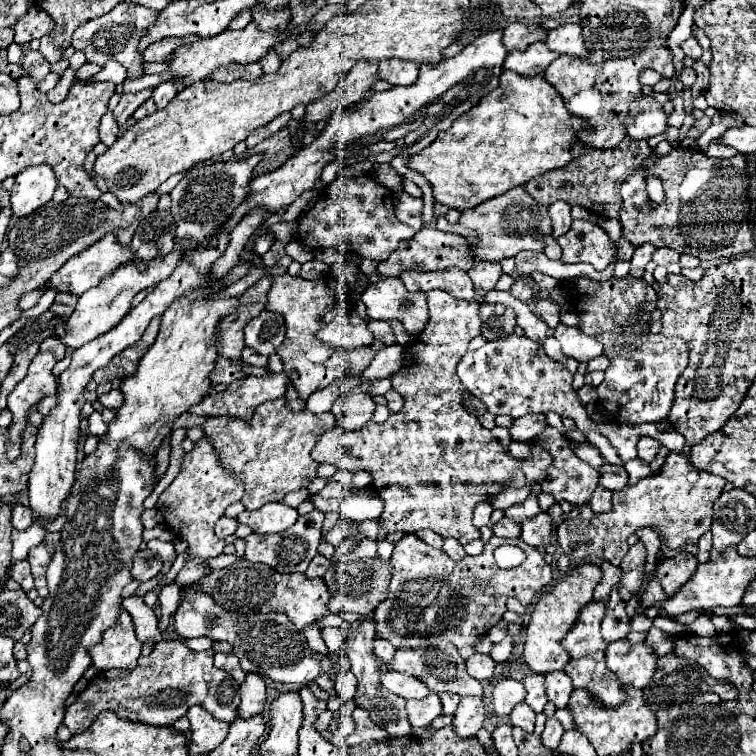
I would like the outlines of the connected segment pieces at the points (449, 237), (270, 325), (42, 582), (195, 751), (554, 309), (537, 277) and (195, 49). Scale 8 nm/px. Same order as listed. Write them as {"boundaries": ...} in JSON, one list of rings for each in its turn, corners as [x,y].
{"boundaries":[[[[422,227],[414,239],[410,241],[402,241],[402,245],[386,259],[386,261],[380,261],[376,265],[376,273],[380,277],[398,277],[398,273],[402,273],[402,269],[410,269],[414,265],[422,267],[422,269],[446,269],[446,267],[460,267],[464,271],[468,271],[470,267],[474,267],[474,255],[470,253],[470,245],[466,243],[466,239],[458,233],[448,233],[448,231],[440,231],[440,229],[434,229],[434,227]]],[[[264,309],[258,317],[254,317],[246,325],[244,333],[248,347],[252,347],[260,355],[272,355],[286,337],[284,317],[280,313],[272,313]]],[[[48,533],[46,535],[46,543],[36,545],[28,553],[32,575],[34,575],[34,581],[36,581],[36,591],[40,593],[40,597],[46,597],[46,593],[48,593],[48,587],[46,587],[46,567],[50,563],[50,557],[54,555],[56,545],[58,545],[58,533]]],[[[194,705],[186,715],[190,719],[192,731],[190,755],[208,755],[222,743],[222,739],[226,739],[228,723],[214,719],[202,705]]],[[[542,297],[542,299],[538,299],[536,301],[536,305],[534,305],[534,311],[536,311],[536,315],[538,317],[542,317],[546,323],[548,323],[548,327],[556,327],[558,323],[560,323],[560,317],[558,317],[558,303],[554,303],[552,299],[548,299],[548,297]]],[[[532,273],[532,279],[538,283],[538,287],[540,289],[546,289],[546,291],[552,291],[560,281],[558,279],[554,279],[554,277],[548,277],[548,275],[544,275],[544,273]]],[[[254,21],[242,29],[242,31],[222,31],[220,35],[214,35],[214,37],[208,37],[208,39],[198,39],[190,45],[182,45],[178,47],[168,59],[168,73],[172,75],[172,83],[176,85],[178,91],[198,83],[198,81],[208,81],[210,75],[222,67],[222,65],[230,65],[230,63],[254,63],[254,61],[260,61],[268,51],[270,51],[270,45],[276,45],[280,41],[282,33],[278,33],[278,37],[270,37],[270,33],[262,33],[258,31],[258,27],[254,25]]]]}

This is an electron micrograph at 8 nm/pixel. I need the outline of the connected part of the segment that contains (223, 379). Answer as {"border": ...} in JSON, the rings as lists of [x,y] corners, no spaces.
{"border":[[[220,357],[214,373],[210,375],[210,379],[214,381],[214,385],[218,385],[218,383],[230,385],[232,381],[244,379],[244,377],[246,377],[246,371],[242,369],[242,365],[240,365],[240,363],[234,363],[234,361],[228,359],[228,357]]]}

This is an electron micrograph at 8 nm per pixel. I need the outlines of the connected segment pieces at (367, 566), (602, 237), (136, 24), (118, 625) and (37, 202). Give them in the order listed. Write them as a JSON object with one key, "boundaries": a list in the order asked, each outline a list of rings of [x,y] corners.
{"boundaries":[[[[360,541],[354,551],[350,551],[342,561],[334,561],[330,569],[324,575],[324,581],[332,593],[330,601],[330,611],[332,613],[358,613],[358,615],[370,615],[376,611],[376,607],[388,599],[388,583],[392,579],[392,563],[378,563],[378,559],[362,557],[362,551],[372,551],[372,557],[378,557],[376,543],[374,541]]],[[[574,221],[558,243],[564,253],[562,263],[590,263],[596,271],[604,271],[616,259],[616,245],[598,223]]],[[[122,1],[110,13],[94,21],[88,21],[86,25],[80,25],[72,35],[72,47],[82,51],[88,63],[94,63],[100,67],[104,67],[106,61],[116,59],[128,69],[130,79],[138,79],[144,73],[142,73],[142,55],[136,51],[136,45],[140,37],[146,33],[146,29],[154,23],[154,17],[158,17],[158,13],[154,13],[152,9],[142,9],[140,5],[130,5]]],[[[122,609],[116,623],[110,625],[102,637],[104,637],[102,643],[90,649],[92,663],[96,669],[108,671],[108,669],[134,669],[136,667],[136,661],[142,651],[142,643],[136,641],[130,613]]],[[[36,165],[16,175],[14,189],[10,193],[12,211],[16,217],[26,217],[44,203],[48,203],[56,189],[56,177],[50,165]]]]}

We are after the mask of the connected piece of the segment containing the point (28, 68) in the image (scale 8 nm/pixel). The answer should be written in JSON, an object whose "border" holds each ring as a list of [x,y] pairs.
{"border":[[[28,49],[28,51],[24,53],[22,67],[24,67],[24,73],[30,75],[32,79],[36,79],[36,81],[42,81],[42,79],[48,75],[48,71],[50,71],[50,65],[48,65],[48,61],[40,55],[40,51],[32,51],[32,49]]]}

